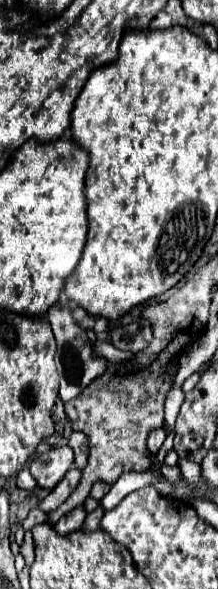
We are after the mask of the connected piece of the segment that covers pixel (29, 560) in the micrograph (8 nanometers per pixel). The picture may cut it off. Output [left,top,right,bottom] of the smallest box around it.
[20,531,35,566]

